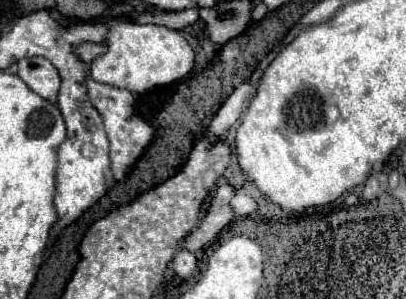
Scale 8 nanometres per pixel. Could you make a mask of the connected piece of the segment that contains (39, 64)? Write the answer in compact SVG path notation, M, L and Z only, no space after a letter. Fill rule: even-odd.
M24 58L16 62L18 76L42 98L56 102L58 88L60 88L60 76L58 70L46 60L46 58Z

